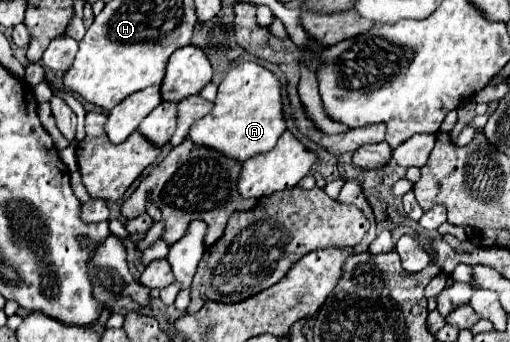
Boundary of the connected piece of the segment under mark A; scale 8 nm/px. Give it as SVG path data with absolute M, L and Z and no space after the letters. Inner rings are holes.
M239 63L223 77L217 87L217 99L213 109L189 129L187 139L193 141L195 147L221 151L221 155L229 155L229 159L237 159L241 163L245 159L251 159L253 155L271 151L285 131L279 87L281 85L277 77L261 65Z

